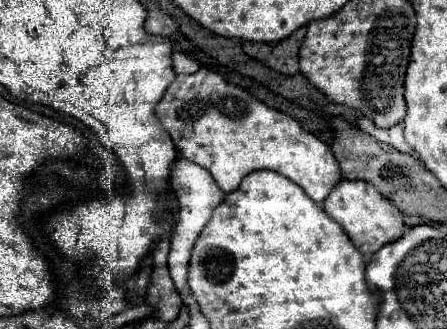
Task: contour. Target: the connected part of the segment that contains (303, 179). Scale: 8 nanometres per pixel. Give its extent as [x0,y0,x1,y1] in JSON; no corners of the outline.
[155,67,341,203]

